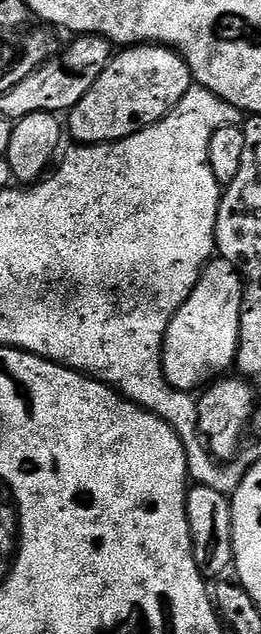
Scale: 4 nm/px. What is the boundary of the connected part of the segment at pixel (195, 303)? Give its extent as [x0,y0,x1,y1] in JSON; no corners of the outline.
[163,256,243,393]

